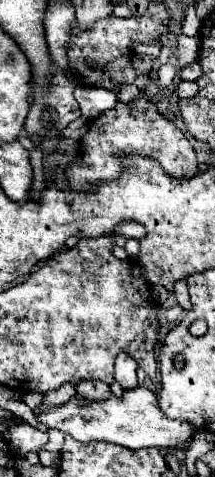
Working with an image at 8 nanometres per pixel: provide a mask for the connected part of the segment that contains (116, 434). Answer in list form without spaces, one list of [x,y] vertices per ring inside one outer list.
[[[138,385],[134,389],[126,389],[122,397],[110,395],[108,399],[96,403],[88,401],[80,395],[72,397],[68,403],[50,407],[44,413],[38,415],[38,421],[44,423],[48,429],[58,429],[62,433],[72,435],[78,441],[106,441],[114,445],[122,445],[128,449],[144,449],[144,447],[182,447],[192,435],[194,427],[186,421],[168,419],[160,409],[156,395],[144,387]]]

